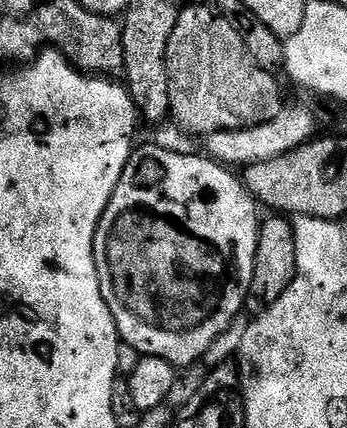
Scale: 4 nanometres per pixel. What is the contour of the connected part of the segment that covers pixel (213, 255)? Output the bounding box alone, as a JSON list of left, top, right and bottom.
[94,144,260,370]

